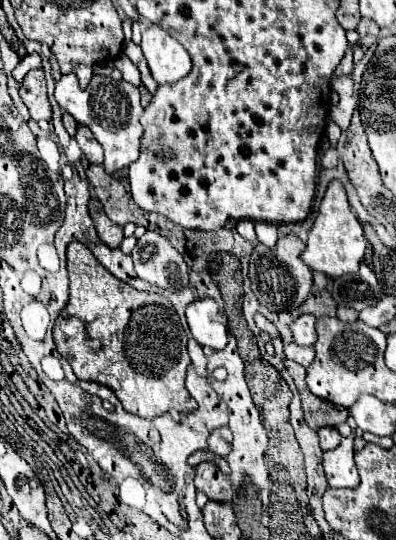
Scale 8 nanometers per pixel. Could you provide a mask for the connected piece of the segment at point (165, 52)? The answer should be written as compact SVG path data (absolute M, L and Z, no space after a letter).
M149 26L143 32L141 48L157 84L173 84L191 72L187 50L159 26Z

